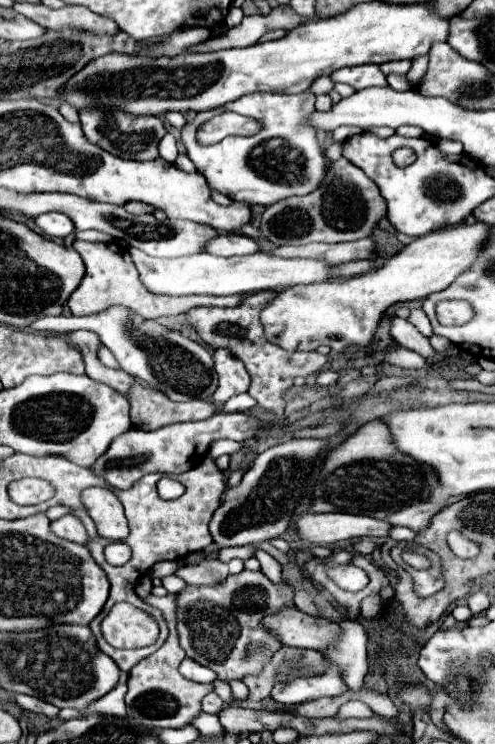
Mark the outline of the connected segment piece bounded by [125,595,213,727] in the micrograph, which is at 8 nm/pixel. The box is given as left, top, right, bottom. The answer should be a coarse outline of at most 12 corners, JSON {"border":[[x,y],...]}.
{"border":[[175,595],[145,603],[165,615],[163,647],[129,671],[127,715],[147,727],[185,727],[213,685],[177,671]]}

